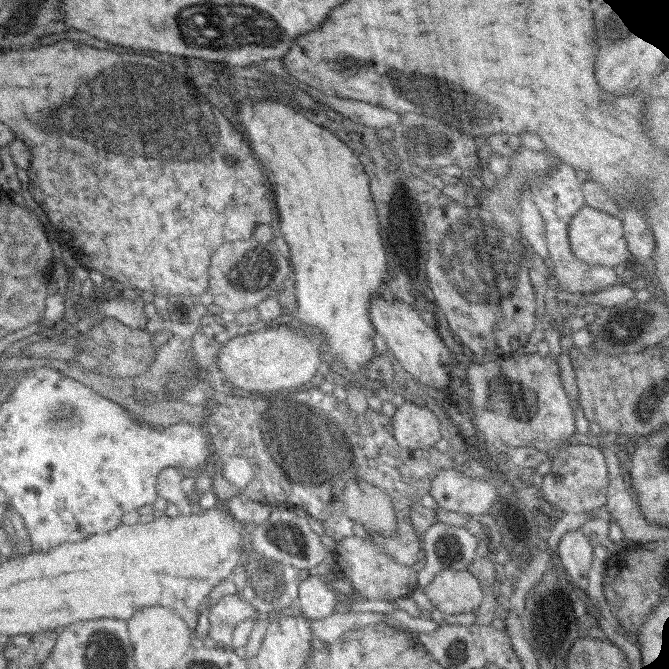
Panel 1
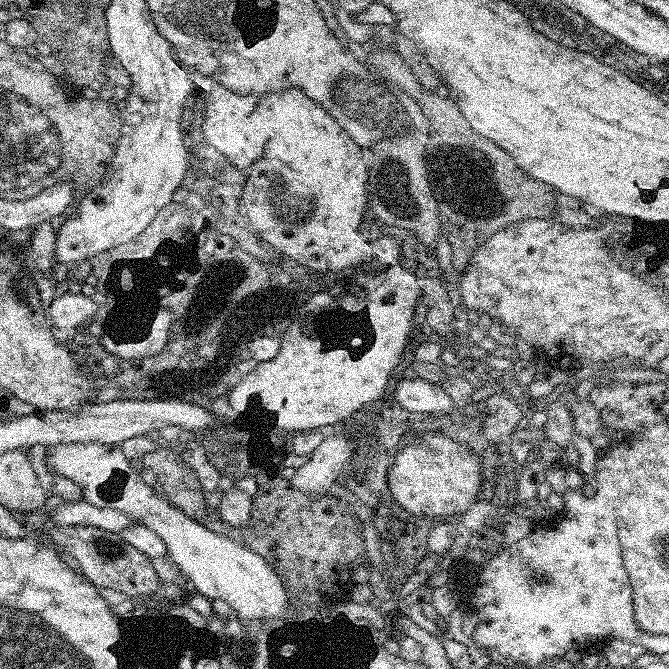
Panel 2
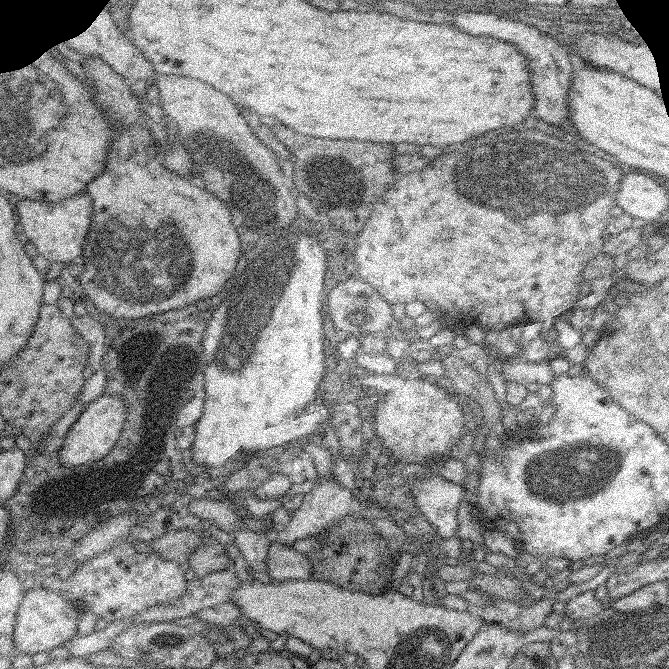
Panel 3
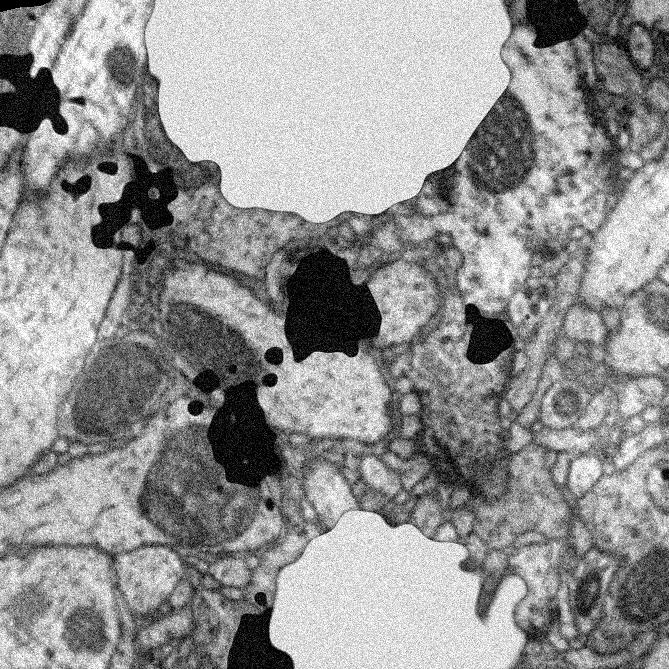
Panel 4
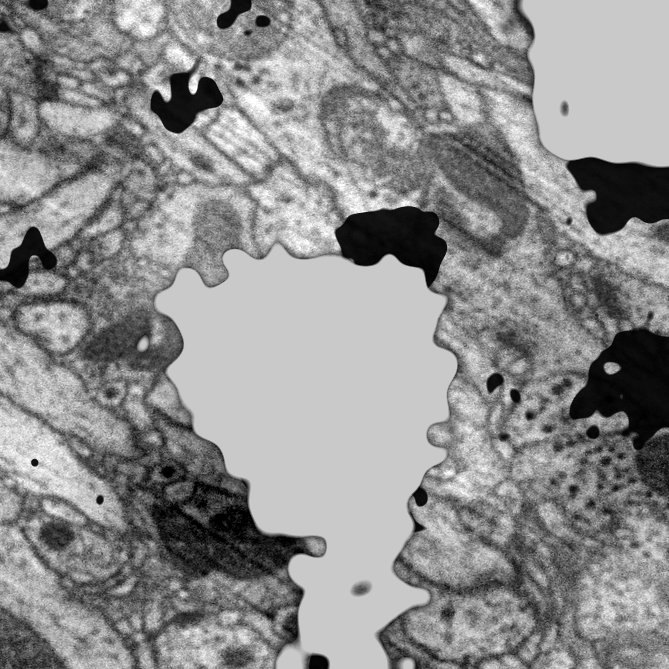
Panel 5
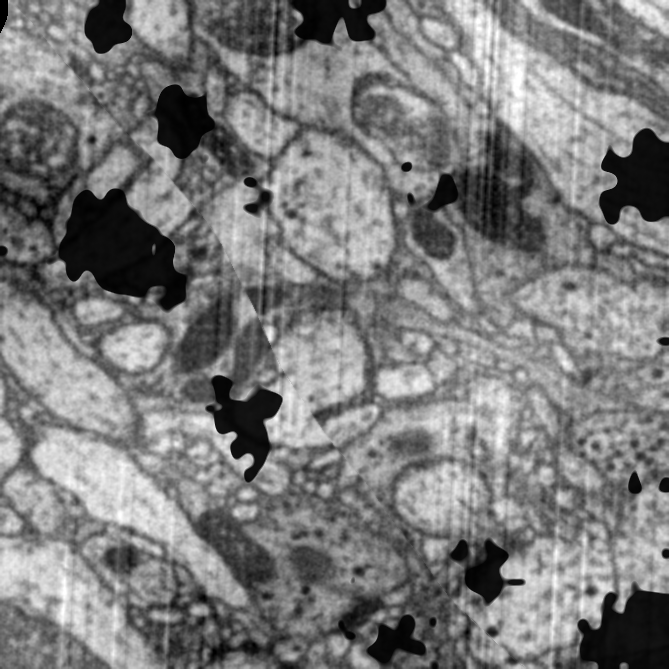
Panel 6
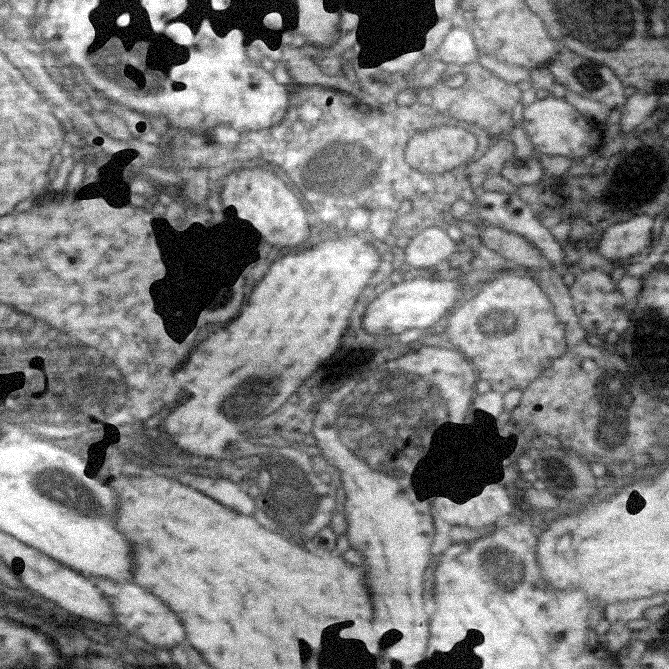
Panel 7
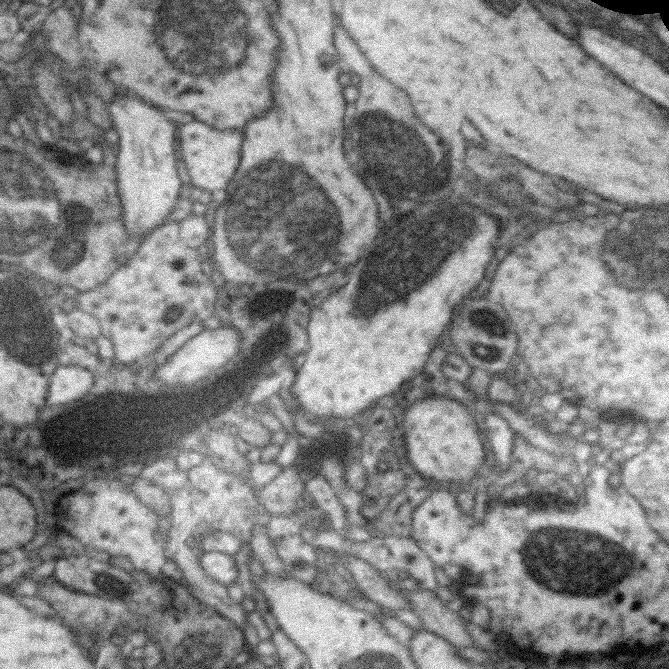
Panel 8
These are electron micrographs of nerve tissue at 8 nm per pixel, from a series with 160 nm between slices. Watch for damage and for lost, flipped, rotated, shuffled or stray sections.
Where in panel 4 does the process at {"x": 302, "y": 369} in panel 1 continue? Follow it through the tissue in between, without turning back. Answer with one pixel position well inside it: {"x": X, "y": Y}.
{"x": 400, "y": 298}

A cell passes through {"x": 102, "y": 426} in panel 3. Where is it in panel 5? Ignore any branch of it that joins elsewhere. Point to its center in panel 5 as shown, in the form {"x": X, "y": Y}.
{"x": 59, "y": 327}

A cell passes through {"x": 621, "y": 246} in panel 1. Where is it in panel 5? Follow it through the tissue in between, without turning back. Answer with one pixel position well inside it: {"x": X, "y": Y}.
{"x": 233, "y": 133}

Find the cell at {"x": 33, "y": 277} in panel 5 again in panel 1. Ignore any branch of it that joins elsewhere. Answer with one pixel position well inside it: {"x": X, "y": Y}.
{"x": 574, "y": 551}

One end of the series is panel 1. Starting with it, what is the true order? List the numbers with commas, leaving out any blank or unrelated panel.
1, 7, 4, 8, 3, 2, 6, 5

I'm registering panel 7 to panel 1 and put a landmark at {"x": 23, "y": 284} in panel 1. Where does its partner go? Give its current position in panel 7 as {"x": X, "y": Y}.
{"x": 24, "y": 147}

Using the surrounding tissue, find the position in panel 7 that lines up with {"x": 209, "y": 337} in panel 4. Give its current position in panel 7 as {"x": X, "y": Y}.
{"x": 250, "y": 384}

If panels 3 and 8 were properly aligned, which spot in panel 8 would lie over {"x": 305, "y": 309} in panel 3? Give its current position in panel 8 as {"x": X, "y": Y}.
{"x": 429, "y": 309}

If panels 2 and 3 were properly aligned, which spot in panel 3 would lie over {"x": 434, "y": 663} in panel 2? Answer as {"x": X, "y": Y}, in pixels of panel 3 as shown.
{"x": 518, "y": 600}

